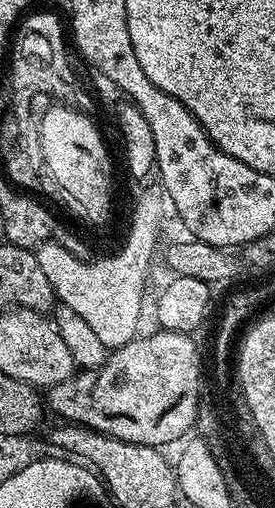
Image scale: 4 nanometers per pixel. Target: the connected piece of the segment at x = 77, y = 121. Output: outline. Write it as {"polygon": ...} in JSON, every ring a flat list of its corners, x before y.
{"polygon":[[60,104,50,107,49,111,40,115,45,121,42,130,45,155,53,167,53,173,75,199,76,217,93,226,101,226,113,214,113,162,109,159,109,150,90,115]]}

